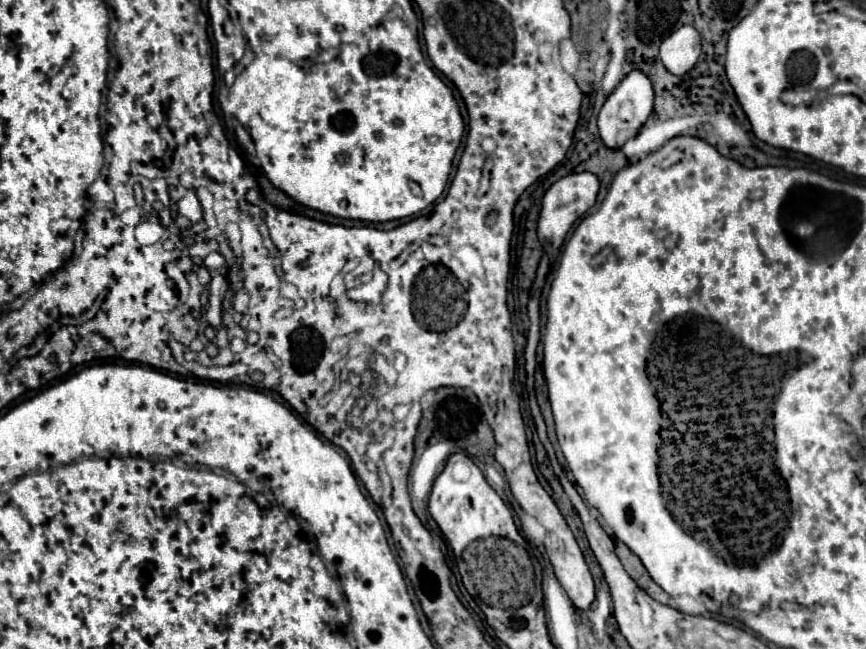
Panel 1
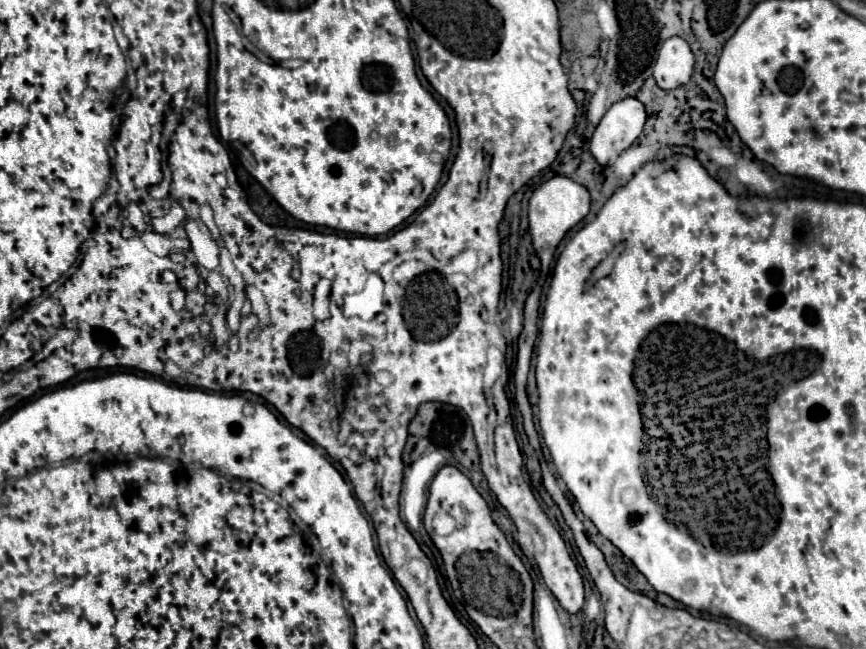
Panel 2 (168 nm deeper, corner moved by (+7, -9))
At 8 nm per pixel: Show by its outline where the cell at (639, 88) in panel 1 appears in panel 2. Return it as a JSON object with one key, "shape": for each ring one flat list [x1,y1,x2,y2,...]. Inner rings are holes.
{"shape":[[628,96,612,104,590,140,590,152,598,164,614,164,616,158,642,134,644,122,646,110,638,98]]}

